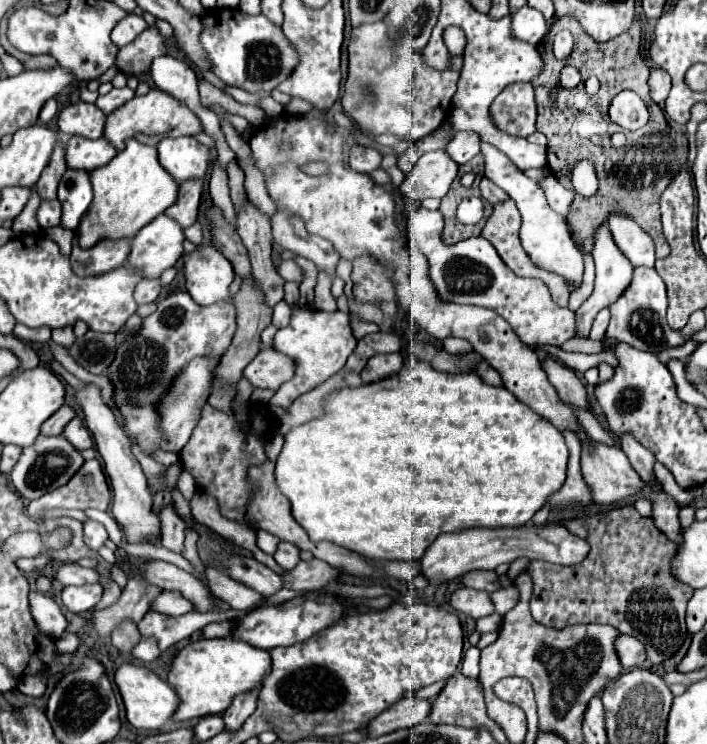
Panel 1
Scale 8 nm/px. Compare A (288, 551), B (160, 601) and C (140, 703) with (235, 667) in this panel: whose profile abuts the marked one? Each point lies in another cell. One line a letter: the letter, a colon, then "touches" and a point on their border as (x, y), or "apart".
A: apart
B: apart
C: touches (177, 694)

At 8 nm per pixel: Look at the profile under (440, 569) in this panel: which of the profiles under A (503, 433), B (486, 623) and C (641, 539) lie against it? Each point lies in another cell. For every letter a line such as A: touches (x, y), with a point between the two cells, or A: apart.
A: touches (473, 528)
B: apart
C: touches (561, 563)

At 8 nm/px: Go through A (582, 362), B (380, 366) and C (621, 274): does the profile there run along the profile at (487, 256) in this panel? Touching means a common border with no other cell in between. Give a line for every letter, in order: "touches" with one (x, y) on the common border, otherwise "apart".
A: touches (545, 344)
B: apart
C: touches (575, 324)

